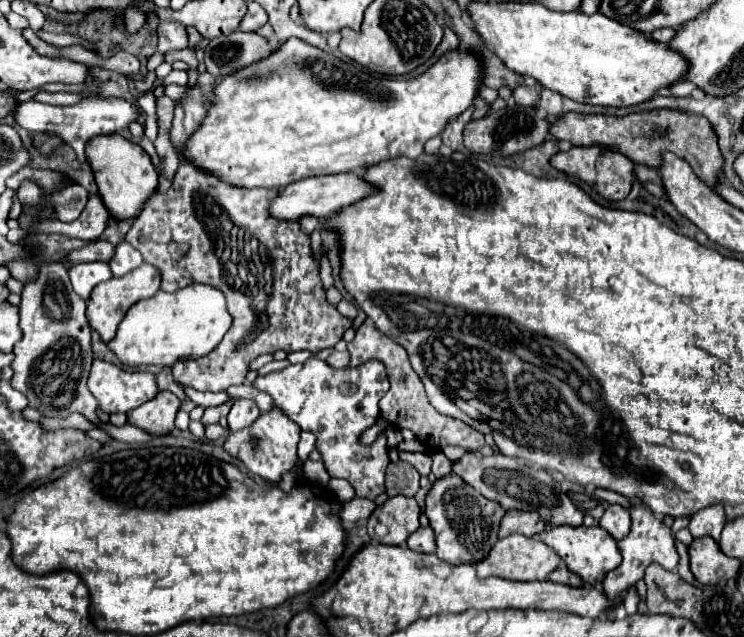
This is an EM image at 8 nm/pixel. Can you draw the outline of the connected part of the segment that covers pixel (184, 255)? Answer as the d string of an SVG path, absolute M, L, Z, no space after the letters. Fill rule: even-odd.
M190 86L184 100L176 100L174 108L174 124L170 130L172 142L180 154L180 166L174 176L172 188L162 194L154 192L142 214L132 220L132 228L126 234L126 242L130 242L140 254L144 262L158 268L162 278L162 290L174 292L188 284L210 284L226 296L226 308L232 316L232 326L222 338L222 342L202 358L196 360L180 360L172 366L172 376L178 384L202 390L202 392L222 392L228 386L244 384L248 366L260 354L274 354L276 350L294 352L294 350L310 350L314 354L334 348L334 344L342 338L344 330L352 324L340 316L340 312L328 304L326 292L320 282L318 262L310 250L310 236L300 230L298 222L284 222L268 216L268 202L276 196L278 190L236 190L234 186L224 186L216 176L204 174L204 170L196 170L182 156L182 144L186 138L200 126L206 114L204 94L200 86Z

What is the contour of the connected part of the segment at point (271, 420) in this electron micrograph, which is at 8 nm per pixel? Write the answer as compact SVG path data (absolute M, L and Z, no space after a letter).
M274 408L272 412L262 414L252 426L240 432L232 432L224 442L224 450L230 456L242 460L252 474L272 484L278 484L286 472L294 472L296 480L300 482L304 480L304 472L302 472L302 462L296 454L298 440L300 440L300 428L286 414L282 414L282 410Z

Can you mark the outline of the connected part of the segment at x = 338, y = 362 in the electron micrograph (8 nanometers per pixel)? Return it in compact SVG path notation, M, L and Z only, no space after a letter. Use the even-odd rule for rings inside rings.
M330 352L330 356L326 358L326 362L328 362L328 366L332 366L332 368L346 368L348 366L348 352Z

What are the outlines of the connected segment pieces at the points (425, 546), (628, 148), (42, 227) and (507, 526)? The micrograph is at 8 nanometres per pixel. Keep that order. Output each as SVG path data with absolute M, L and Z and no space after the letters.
M418 528L406 542L408 548L414 552L436 552L434 544L434 530L432 528Z
M652 110L652 112L634 112L628 116L606 116L606 114L578 114L566 112L556 122L550 124L550 134L556 140L570 142L572 146L606 146L630 158L634 164L656 166L660 164L660 154L664 150L678 154L684 158L698 178L702 178L708 186L716 186L720 178L720 148L716 142L716 134L712 134L712 126L708 126L706 118L698 114L688 114L680 110Z
M88 194L88 204L82 210L78 220L74 220L72 224L64 224L60 220L40 222L36 226L36 230L44 232L44 234L66 234L66 236L80 238L80 240L98 240L100 234L106 230L106 224L108 224L106 208L104 208L100 196Z
M508 510L500 524L500 538L508 536L512 532L534 536L534 534L544 532L546 528L548 528L548 524L534 510Z

